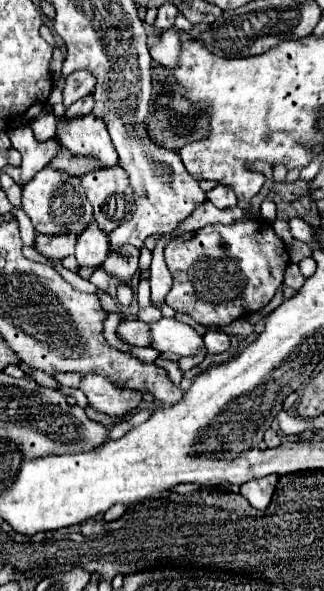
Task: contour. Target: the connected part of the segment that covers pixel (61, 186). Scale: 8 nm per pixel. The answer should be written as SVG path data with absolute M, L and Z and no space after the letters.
M42 169L28 185L22 187L22 209L32 219L34 229L44 235L78 235L94 221L92 205L88 203L86 193L80 187L80 177L70 177L54 169Z

